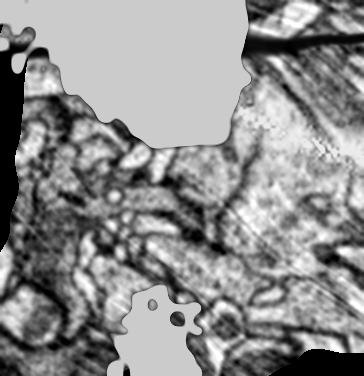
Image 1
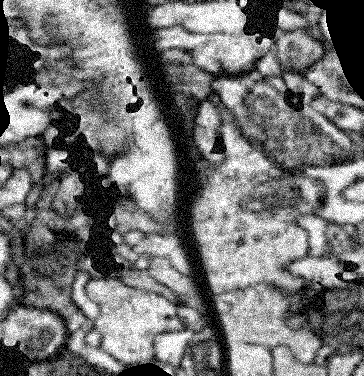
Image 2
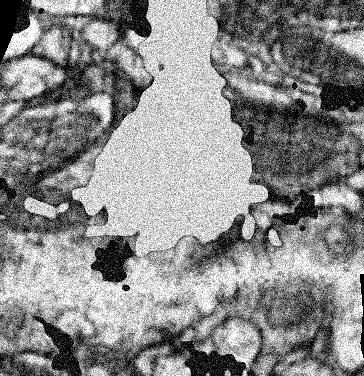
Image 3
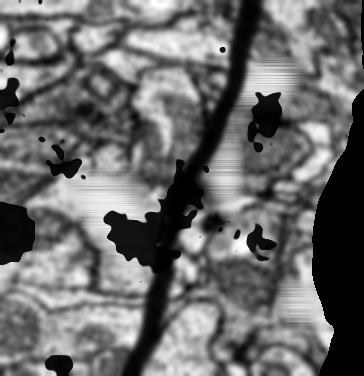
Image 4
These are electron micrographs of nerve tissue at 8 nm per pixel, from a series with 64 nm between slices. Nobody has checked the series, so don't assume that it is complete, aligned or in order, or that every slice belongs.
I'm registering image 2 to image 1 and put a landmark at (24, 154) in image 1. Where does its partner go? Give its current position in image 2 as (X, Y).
(3, 198)

